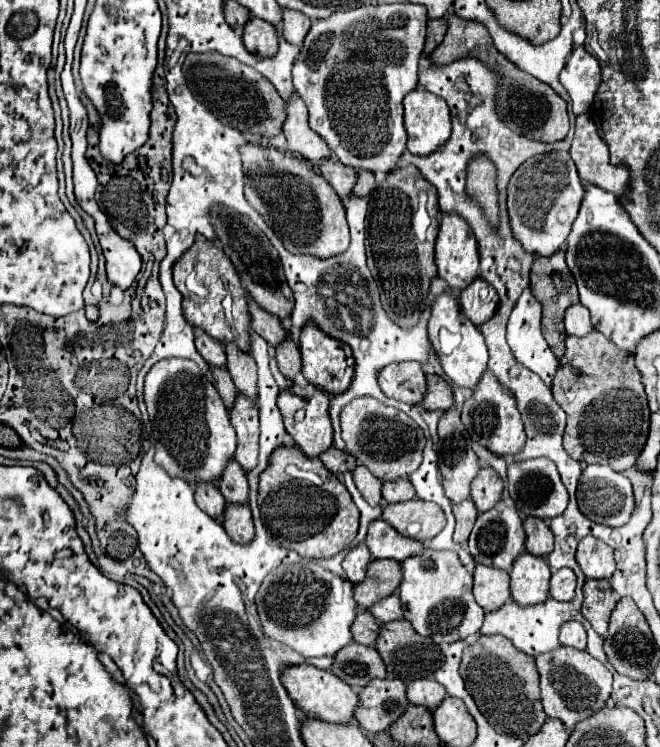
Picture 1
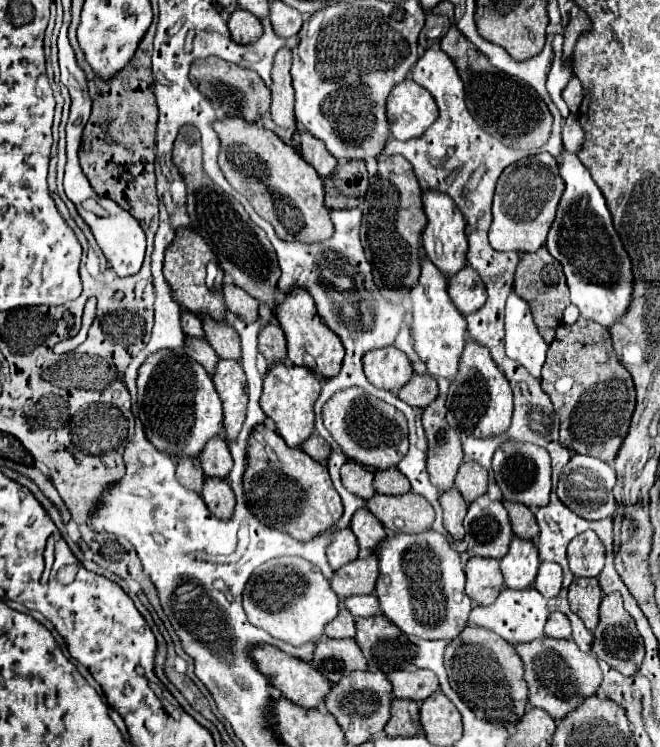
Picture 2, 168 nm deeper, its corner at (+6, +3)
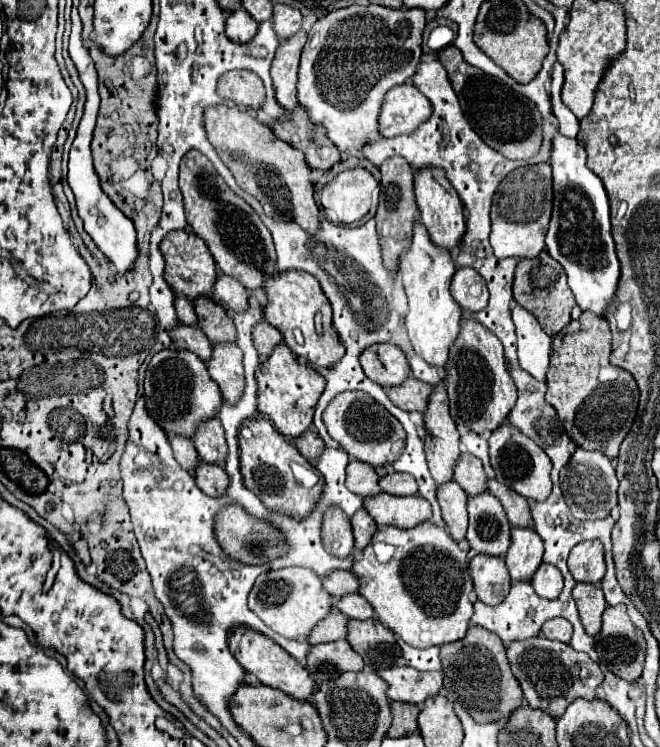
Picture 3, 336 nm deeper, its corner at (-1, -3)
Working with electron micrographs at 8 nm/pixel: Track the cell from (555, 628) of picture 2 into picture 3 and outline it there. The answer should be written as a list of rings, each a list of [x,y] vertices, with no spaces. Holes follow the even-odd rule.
[[[550,618],[548,622],[542,624],[542,636],[552,638],[558,642],[570,642],[572,638],[572,626],[566,618]]]

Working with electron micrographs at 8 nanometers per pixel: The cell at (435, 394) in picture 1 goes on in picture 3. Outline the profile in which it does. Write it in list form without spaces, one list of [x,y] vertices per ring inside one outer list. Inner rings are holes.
[[[406,378],[402,384],[386,388],[386,394],[402,410],[424,412],[428,404],[428,396],[432,394],[432,386],[416,378]]]

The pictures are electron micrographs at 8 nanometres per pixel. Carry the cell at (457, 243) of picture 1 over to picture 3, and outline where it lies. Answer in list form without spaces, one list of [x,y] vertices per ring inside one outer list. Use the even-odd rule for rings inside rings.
[[[426,166],[414,172],[414,194],[420,210],[420,222],[426,226],[434,244],[442,248],[446,246],[446,250],[452,250],[454,246],[458,246],[460,238],[464,236],[464,212],[462,212],[462,202],[456,190],[452,188],[452,184],[448,182],[444,170]]]

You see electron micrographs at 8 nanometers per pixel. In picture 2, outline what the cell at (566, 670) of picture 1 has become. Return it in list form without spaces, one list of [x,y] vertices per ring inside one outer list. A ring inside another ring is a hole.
[[[541,638],[527,644],[515,646],[517,654],[525,664],[525,682],[529,686],[529,702],[535,708],[543,708],[555,720],[561,720],[569,712],[573,712],[579,702],[593,696],[601,686],[603,674],[599,670],[597,658],[579,650],[573,640],[555,640]]]

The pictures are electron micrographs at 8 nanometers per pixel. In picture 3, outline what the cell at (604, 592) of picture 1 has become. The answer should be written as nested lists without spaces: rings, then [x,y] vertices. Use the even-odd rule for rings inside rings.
[[[576,584],[572,598],[576,600],[578,616],[586,634],[596,636],[602,626],[602,612],[606,610],[606,600],[600,584]]]

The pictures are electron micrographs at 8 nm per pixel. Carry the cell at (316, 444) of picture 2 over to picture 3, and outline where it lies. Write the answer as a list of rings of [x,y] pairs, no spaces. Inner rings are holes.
[[[310,428],[310,430],[306,430],[304,434],[300,434],[298,438],[294,438],[294,444],[296,444],[298,452],[300,452],[310,464],[316,462],[316,458],[320,456],[320,452],[322,452],[322,448],[324,448],[324,442],[322,442],[322,438],[318,438],[318,432],[316,432],[314,428]]]

